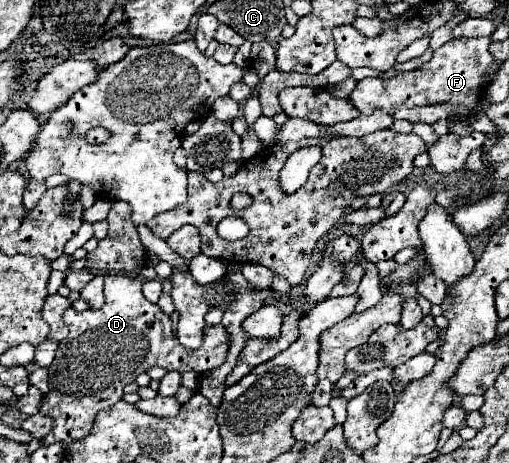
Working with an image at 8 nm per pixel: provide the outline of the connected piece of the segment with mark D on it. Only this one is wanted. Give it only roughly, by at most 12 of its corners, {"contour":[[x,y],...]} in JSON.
{"contour":[[105,275],[105,305],[69,307],[49,367],[43,445],[87,437],[147,369],[207,373],[223,325],[187,349],[143,279]]}

